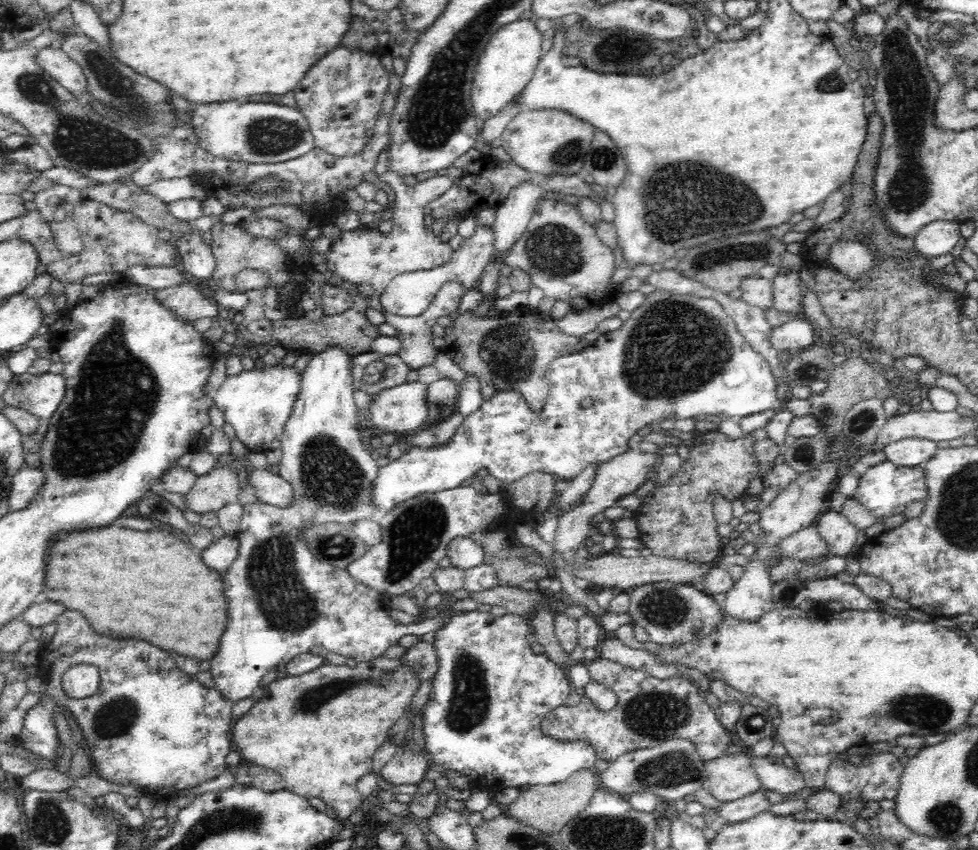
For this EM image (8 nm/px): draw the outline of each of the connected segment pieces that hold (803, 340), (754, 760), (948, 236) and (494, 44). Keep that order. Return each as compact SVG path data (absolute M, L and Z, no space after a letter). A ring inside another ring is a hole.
M804 316L802 320L792 320L784 326L774 328L772 344L778 350L792 350L792 352L808 350L814 346L816 332L818 332L816 324Z
M750 756L748 758L752 768L756 770L760 782L762 782L762 788L766 790L772 790L772 792L778 792L778 794L796 794L798 790L806 788L804 786L804 778L794 772L794 770L788 770L782 762L774 762L772 756Z
M932 222L930 226L922 228L916 236L916 248L926 258L940 258L948 256L950 250L962 238L960 224L956 222Z
M512 22L510 26L504 26L490 38L486 44L474 72L474 82L472 82L472 110L476 122L490 122L498 112L506 110L510 102L532 82L534 72L542 60L542 42L544 36L538 32L536 24L528 22Z

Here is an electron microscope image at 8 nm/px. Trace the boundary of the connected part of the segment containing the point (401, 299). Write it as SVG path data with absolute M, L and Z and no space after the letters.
M478 226L472 232L472 236L464 238L464 242L456 248L450 264L440 266L438 270L432 270L432 272L412 272L412 274L396 276L388 284L388 288L382 292L380 306L386 308L392 314L398 314L398 316L420 316L420 314L424 314L428 310L434 294L440 290L440 286L446 280L448 282L456 280L456 282L462 282L466 288L470 288L474 284L474 280L480 276L480 272L486 270L492 256L496 254L496 242L498 242L498 234L496 234L494 226L492 228L490 226Z

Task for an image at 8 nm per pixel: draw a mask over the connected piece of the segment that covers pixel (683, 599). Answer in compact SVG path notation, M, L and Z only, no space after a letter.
M652 582L652 584L636 586L636 588L632 588L628 594L630 594L630 618L636 618L638 626L642 626L642 628L650 634L650 640L656 642L656 644L660 644L660 646L674 646L674 648L692 648L692 646L700 646L702 642L706 642L706 638L712 638L714 634L722 632L722 626L726 624L726 618L728 618L728 616L726 616L726 610L724 610L724 604L718 604L718 602L714 600L714 596L708 596L704 590L698 590L698 588L694 588L694 586L672 584L672 582Z

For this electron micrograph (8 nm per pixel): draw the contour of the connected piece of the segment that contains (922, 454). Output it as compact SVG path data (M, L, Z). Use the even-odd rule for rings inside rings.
M902 440L894 446L886 448L886 460L890 460L894 466L924 466L928 460L934 458L938 446L930 440Z

